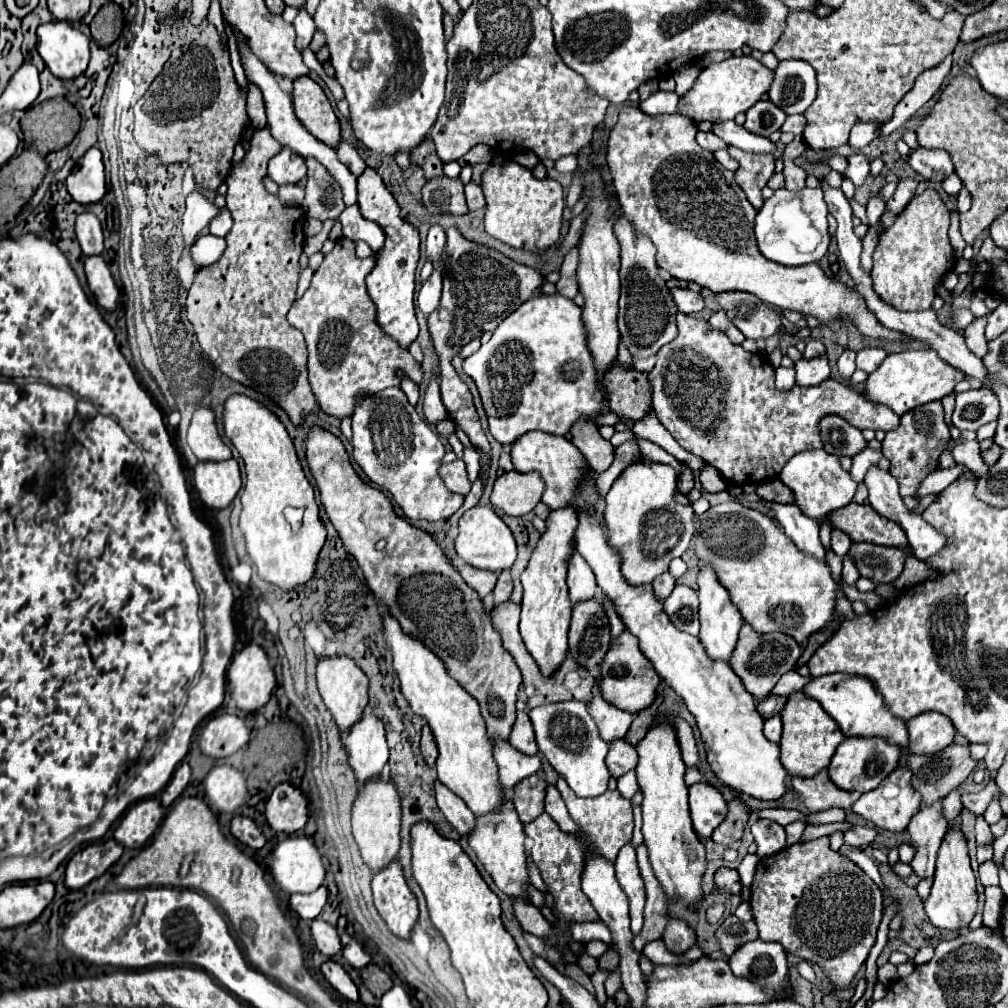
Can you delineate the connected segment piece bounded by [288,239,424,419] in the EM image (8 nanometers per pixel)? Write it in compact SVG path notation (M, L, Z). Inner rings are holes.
M338 239L334 251L324 257L314 273L310 289L296 299L288 311L290 325L302 331L308 345L308 379L312 393L320 409L336 419L352 417L360 393L362 397L368 397L386 387L400 387L398 371L416 385L420 385L424 377L422 365L414 361L408 349L402 349L398 341L386 337L374 321L374 303L370 301L364 281L372 269L374 255L358 259L354 255L354 241Z

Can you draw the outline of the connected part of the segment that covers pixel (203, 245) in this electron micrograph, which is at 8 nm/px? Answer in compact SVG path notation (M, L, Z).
M202 235L190 247L190 257L198 269L216 263L226 249L226 241L216 235Z

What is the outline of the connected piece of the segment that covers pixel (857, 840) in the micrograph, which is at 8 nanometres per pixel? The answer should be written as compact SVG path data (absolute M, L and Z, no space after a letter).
M852 827L848 831L844 831L844 843L852 845L852 847L862 847L862 845L870 845L876 837L874 829L868 827Z

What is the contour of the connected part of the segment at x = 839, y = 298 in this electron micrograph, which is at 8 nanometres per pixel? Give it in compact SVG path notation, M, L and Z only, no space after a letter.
M624 107L620 111L616 127L610 131L608 141L608 167L614 177L614 185L618 191L618 199L622 205L622 213L634 223L636 231L644 231L658 249L656 261L658 267L668 271L676 279L698 283L700 287L708 287L712 293L724 291L744 291L752 293L764 303L770 303L782 311L798 311L804 315L816 317L820 323L828 323L834 317L850 317L862 335L880 341L900 341L902 333L890 331L882 327L876 317L866 309L866 303L858 297L854 289L828 279L824 271L816 265L800 265L786 267L774 261L766 261L762 253L758 253L756 237L754 237L754 217L756 209L746 199L744 191L734 181L734 171L722 169L710 151L702 149L696 143L696 123L684 115L656 115L650 117L642 113L638 107Z

